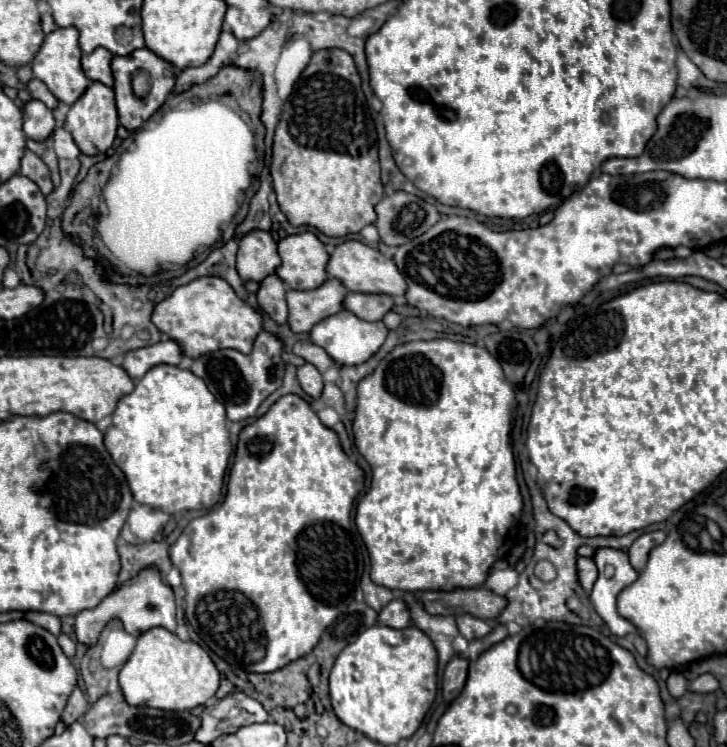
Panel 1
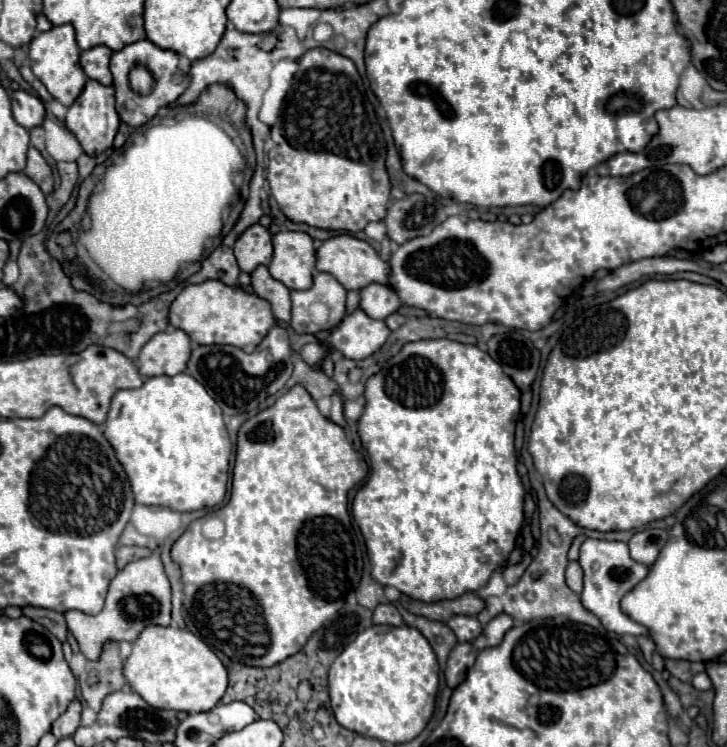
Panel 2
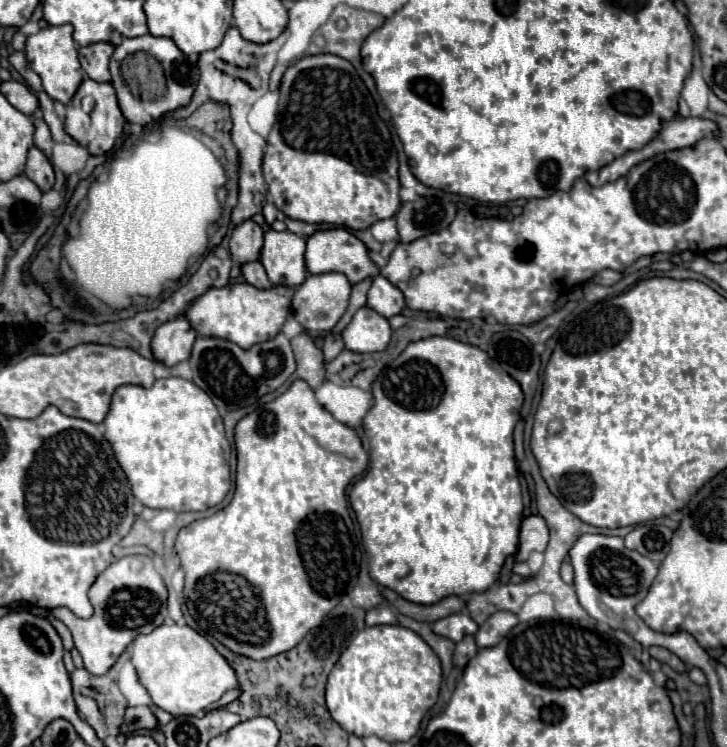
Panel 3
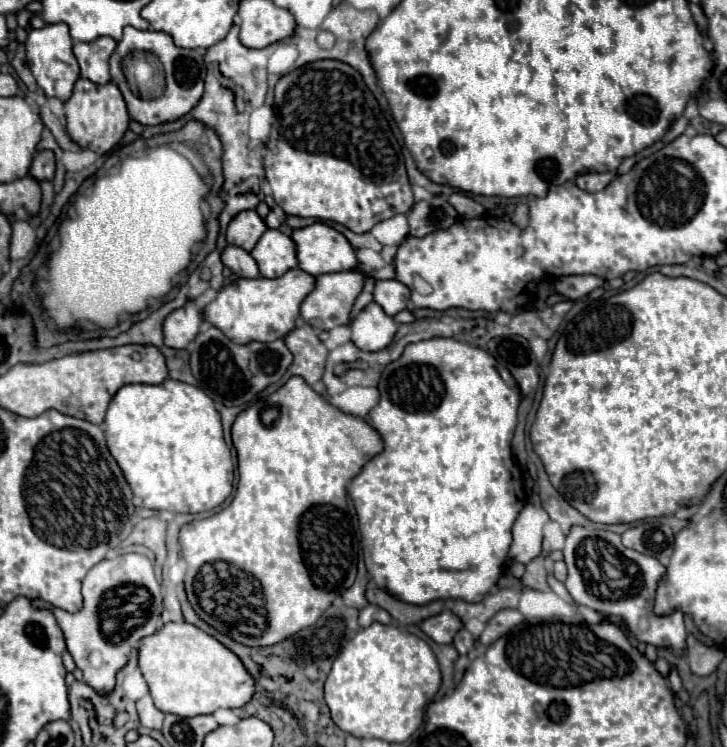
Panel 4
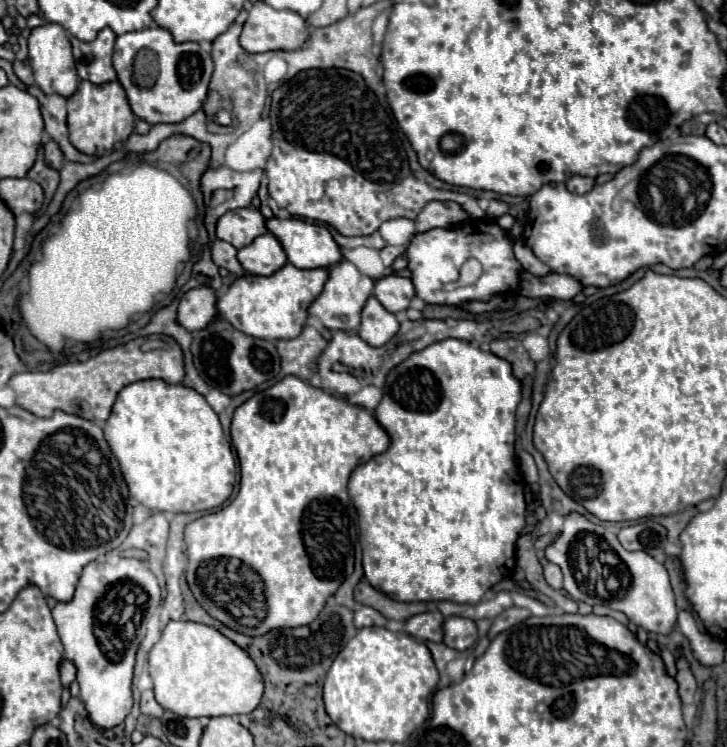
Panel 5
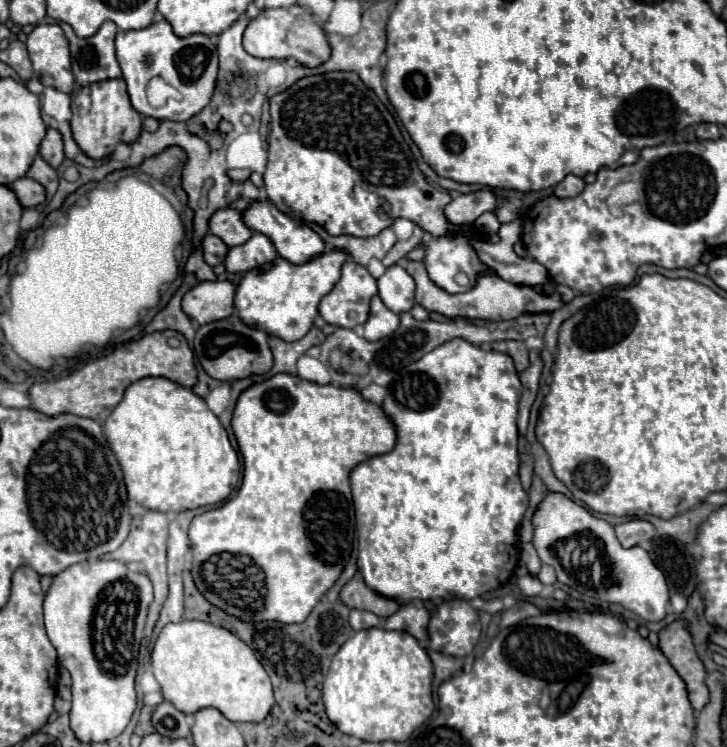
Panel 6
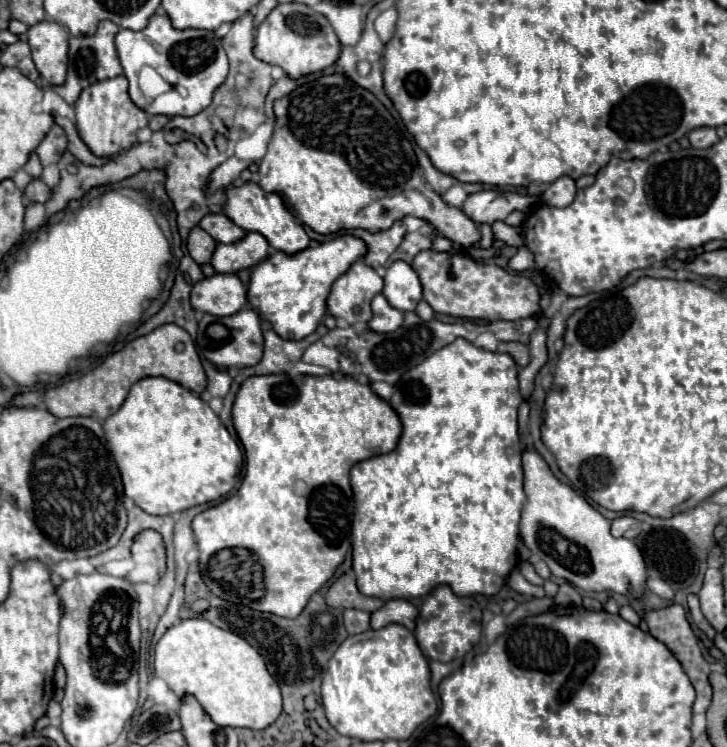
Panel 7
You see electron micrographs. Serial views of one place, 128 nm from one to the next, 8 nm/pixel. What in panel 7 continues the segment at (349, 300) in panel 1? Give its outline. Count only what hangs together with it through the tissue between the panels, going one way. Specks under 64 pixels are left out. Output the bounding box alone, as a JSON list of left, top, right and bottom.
[382,262,422,312]

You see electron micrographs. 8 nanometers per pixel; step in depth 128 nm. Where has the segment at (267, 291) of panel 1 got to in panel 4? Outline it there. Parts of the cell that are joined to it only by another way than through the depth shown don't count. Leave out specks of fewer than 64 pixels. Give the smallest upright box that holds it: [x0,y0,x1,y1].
[222,246,260,278]

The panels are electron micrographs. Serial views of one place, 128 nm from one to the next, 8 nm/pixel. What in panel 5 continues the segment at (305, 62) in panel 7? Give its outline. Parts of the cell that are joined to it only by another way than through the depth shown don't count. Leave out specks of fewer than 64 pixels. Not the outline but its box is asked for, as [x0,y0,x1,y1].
[240,2,308,52]

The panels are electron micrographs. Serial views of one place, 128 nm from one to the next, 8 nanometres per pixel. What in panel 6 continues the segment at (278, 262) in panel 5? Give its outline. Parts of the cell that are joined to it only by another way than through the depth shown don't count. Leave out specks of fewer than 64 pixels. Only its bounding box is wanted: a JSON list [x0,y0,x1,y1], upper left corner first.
[224,232,278,272]

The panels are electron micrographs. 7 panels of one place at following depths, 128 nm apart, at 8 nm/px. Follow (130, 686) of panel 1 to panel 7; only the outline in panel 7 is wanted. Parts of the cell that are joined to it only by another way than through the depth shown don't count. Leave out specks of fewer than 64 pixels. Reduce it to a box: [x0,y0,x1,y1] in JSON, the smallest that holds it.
[154,618,282,730]

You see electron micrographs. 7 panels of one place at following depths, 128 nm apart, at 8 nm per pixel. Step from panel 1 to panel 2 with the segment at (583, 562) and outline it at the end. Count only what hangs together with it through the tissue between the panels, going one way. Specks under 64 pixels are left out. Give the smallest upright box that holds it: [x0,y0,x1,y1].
[566,562,584,594]

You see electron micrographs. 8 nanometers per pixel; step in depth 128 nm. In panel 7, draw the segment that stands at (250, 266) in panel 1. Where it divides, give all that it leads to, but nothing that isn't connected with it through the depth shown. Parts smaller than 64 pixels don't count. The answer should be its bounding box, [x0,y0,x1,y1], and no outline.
[200,214,246,244]

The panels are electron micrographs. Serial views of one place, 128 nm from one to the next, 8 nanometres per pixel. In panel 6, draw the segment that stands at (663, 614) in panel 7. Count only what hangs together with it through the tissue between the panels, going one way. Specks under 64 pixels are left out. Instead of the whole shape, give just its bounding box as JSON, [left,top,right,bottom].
[660,622,710,712]

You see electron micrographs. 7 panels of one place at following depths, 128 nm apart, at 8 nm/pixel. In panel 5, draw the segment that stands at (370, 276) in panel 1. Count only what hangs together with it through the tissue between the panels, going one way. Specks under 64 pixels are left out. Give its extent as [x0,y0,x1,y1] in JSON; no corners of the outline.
[266,218,344,268]

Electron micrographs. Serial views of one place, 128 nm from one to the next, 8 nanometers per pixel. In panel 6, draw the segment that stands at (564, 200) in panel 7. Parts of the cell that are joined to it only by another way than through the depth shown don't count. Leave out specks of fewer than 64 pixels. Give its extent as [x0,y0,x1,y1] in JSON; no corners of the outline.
[554,174,584,198]

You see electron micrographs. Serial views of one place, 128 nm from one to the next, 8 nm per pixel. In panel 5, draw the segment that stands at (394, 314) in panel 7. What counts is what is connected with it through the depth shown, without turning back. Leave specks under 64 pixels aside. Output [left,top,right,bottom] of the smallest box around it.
[358,296,398,346]

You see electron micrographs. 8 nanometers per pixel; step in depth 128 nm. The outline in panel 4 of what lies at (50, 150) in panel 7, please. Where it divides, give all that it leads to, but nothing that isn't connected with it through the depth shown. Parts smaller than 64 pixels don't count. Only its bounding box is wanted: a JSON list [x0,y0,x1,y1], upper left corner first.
[30,150,54,182]

